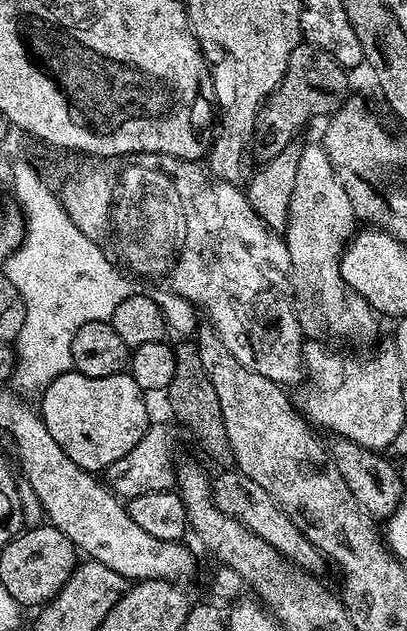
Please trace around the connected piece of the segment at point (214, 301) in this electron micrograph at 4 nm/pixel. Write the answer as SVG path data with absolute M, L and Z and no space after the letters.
M180 162L170 170L188 221L188 235L184 237L182 253L170 270L170 289L173 294L180 294L191 302L193 307L200 309L201 306L208 313L211 329L220 335L222 344L226 344L228 351L243 366L258 372L258 376L266 376L281 384L299 383L300 374L302 378L305 369L306 338L300 329L290 285L292 261L287 241L277 231L269 230L248 202L247 193L237 183L213 180L201 170L192 162Z

